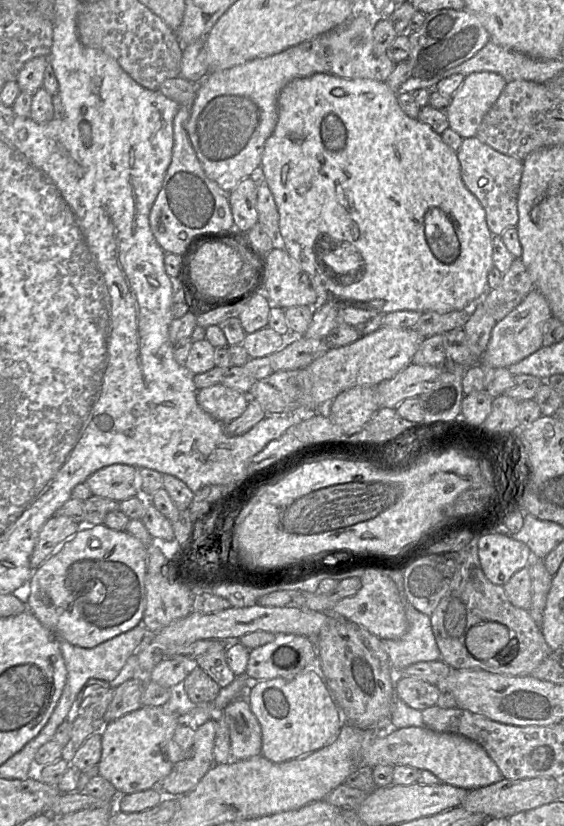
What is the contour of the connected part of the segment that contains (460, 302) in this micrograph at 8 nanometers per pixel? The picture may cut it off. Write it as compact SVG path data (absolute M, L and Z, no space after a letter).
M331 73L294 79L281 90L277 102L277 124L265 142L260 164L262 180L268 185L278 208L281 247L309 276L319 302L334 301L339 306L354 306L381 314L400 310L447 313L471 308L489 291L488 273L494 266L493 234L486 222L485 209L462 180L457 152L428 124L404 113L397 94L385 82L367 78L346 79Z

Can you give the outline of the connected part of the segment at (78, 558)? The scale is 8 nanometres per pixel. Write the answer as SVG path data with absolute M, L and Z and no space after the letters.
M97 524L79 530L61 544L38 568L34 569L27 601L29 610L57 639L82 648L93 648L142 622L146 607L145 575L148 553L142 542L126 531Z

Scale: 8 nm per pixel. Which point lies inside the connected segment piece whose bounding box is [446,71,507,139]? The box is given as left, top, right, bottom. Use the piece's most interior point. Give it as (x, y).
(479, 91)

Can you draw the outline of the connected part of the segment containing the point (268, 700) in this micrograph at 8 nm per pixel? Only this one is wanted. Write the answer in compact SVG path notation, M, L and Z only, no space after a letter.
M304 670L293 680L252 681L244 698L261 727L261 754L271 762L303 758L337 740L343 713L331 698L324 681L313 670Z

